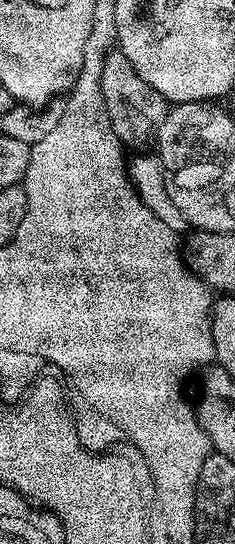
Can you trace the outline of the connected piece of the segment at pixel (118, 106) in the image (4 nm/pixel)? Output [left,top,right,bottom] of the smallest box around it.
[103,47,170,150]

